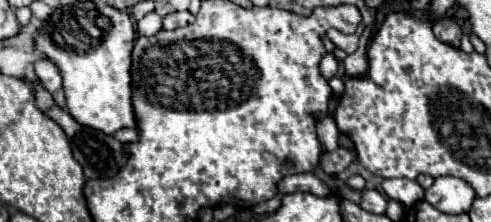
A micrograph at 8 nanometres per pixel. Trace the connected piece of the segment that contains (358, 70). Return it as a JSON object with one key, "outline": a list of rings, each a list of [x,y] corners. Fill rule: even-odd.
{"outline":[[[366,27],[366,31],[360,35],[360,45],[358,45],[358,49],[344,59],[346,75],[364,75],[364,71],[368,71],[366,45],[368,45],[368,41],[370,41],[370,35],[372,35],[372,29]]]}

